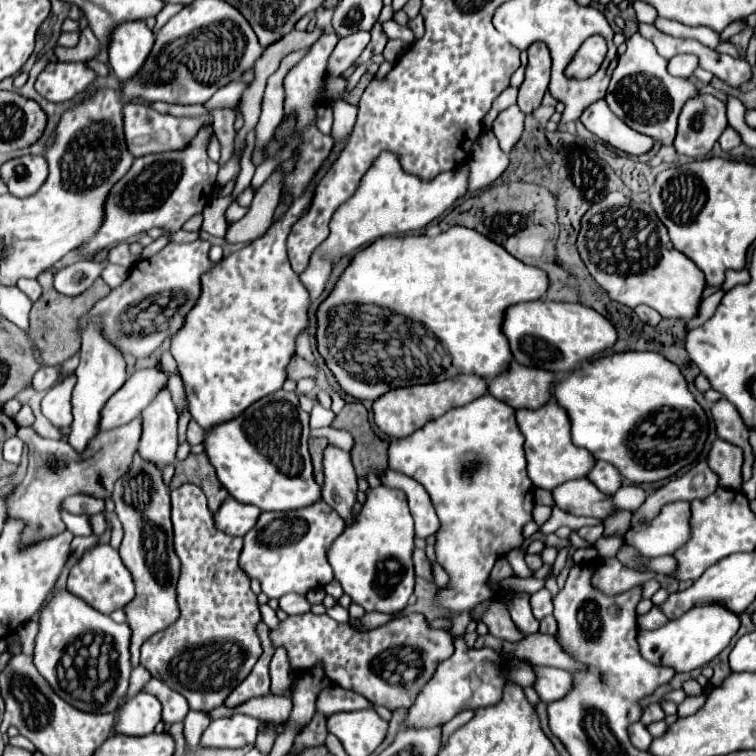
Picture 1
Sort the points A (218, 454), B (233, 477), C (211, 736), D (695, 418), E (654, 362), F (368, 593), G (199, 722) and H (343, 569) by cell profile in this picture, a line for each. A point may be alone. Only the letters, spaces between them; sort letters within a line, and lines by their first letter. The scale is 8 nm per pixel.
A B
C
D E
F H
G

